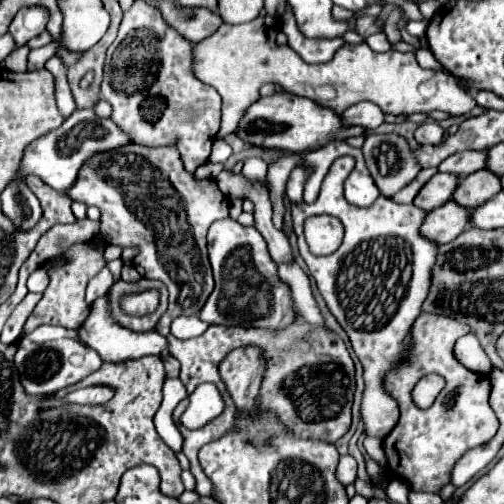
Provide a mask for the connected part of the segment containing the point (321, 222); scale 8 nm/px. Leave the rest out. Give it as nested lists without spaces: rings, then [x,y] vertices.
[[[333,216],[307,218],[307,244],[311,252],[333,254],[343,240],[343,224]]]

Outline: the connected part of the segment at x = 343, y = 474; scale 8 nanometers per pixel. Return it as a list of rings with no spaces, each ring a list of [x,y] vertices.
[[[341,456],[341,460],[339,460],[339,464],[337,464],[337,480],[343,484],[343,486],[347,486],[347,484],[351,484],[351,482],[355,482],[355,478],[357,478],[357,462],[355,462],[355,458],[353,456]]]

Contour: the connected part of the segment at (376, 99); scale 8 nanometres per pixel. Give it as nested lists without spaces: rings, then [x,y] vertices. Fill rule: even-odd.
[[[269,14],[257,16],[245,24],[221,24],[219,30],[205,40],[193,44],[195,78],[213,86],[222,100],[219,138],[235,132],[243,110],[247,110],[257,98],[263,84],[279,84],[281,90],[295,96],[305,96],[319,106],[333,108],[335,114],[343,114],[349,106],[367,100],[377,104],[383,114],[413,114],[441,110],[451,116],[469,114],[477,102],[459,80],[447,70],[425,70],[417,64],[415,54],[373,52],[367,44],[345,44],[339,48],[331,62],[303,64],[299,54],[291,46],[279,46],[275,36],[279,32],[279,18]]]

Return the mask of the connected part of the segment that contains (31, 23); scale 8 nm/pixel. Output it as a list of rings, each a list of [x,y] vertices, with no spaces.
[[[31,6],[31,8],[23,8],[17,12],[17,16],[13,18],[11,26],[9,26],[9,34],[13,36],[17,46],[27,44],[31,38],[35,38],[39,32],[45,30],[47,24],[47,10],[41,6]]]

